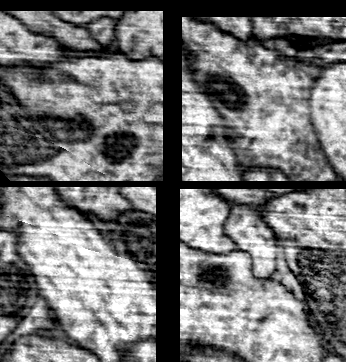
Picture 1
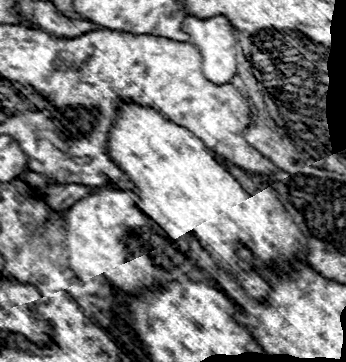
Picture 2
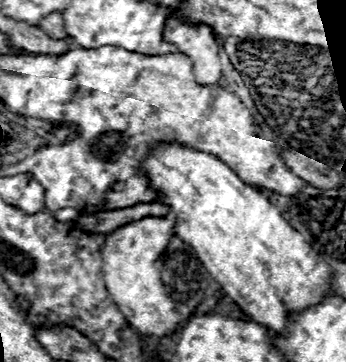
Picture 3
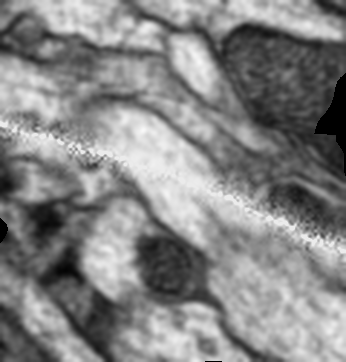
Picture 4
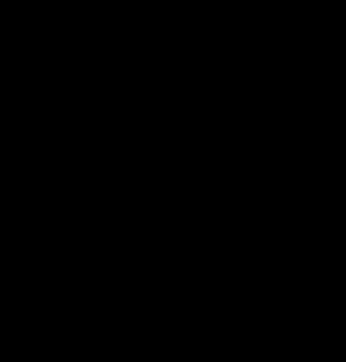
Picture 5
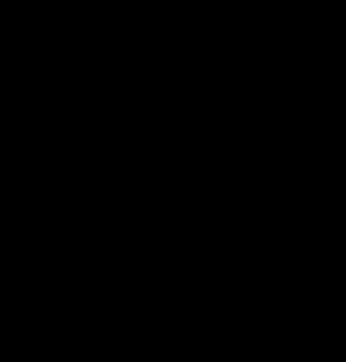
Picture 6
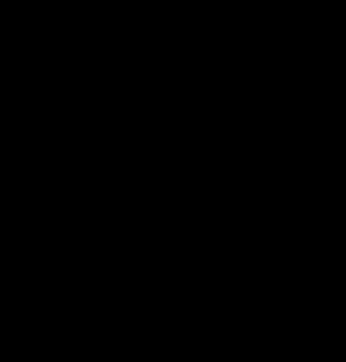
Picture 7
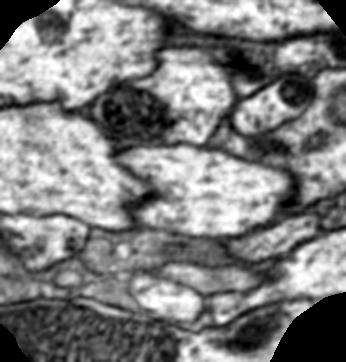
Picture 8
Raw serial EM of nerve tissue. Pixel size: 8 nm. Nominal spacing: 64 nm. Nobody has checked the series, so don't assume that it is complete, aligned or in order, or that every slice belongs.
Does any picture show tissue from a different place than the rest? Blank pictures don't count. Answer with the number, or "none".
none

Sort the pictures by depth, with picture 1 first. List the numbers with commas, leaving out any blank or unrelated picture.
1, 3, 2, 4, 8

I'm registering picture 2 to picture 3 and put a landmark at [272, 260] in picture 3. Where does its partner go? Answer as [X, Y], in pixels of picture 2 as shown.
[263, 238]

